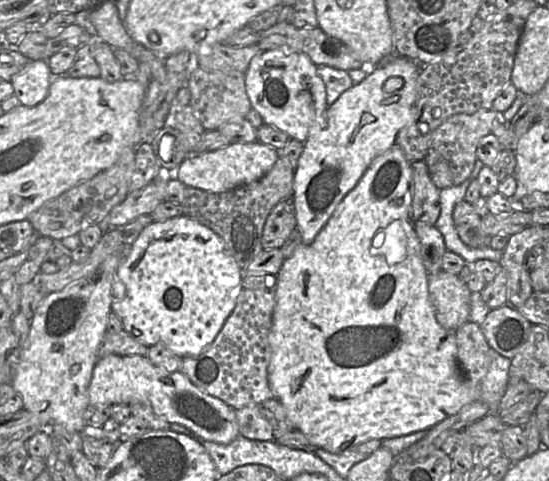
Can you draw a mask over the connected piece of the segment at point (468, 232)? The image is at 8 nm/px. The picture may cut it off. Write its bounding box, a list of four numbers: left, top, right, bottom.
[453,199,491,248]

